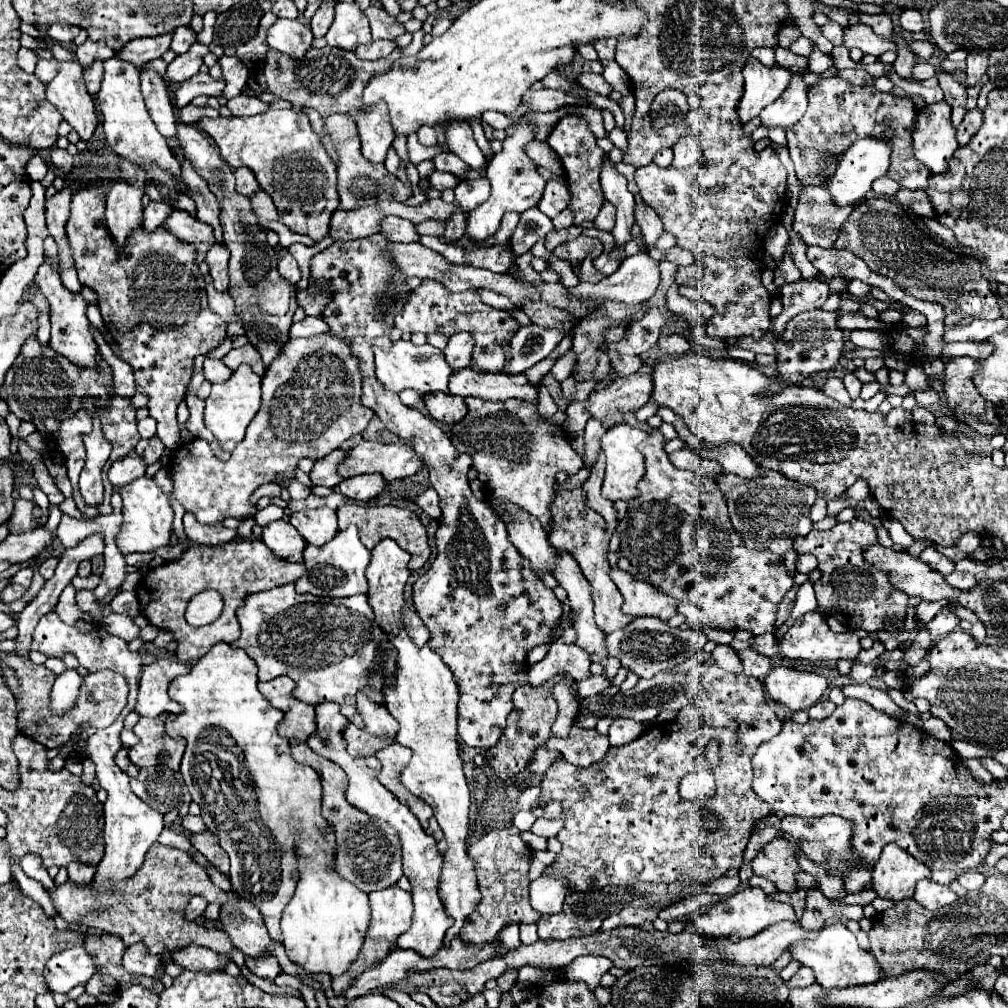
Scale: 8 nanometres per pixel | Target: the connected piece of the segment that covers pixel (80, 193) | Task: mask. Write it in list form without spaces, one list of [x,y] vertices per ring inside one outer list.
[[[89,185],[77,189],[71,201],[71,217],[67,223],[67,239],[73,249],[75,267],[79,273],[81,285],[93,289],[97,293],[97,307],[101,309],[103,321],[113,335],[115,343],[121,347],[121,359],[133,367],[135,385],[141,393],[149,397],[147,409],[149,417],[157,421],[157,437],[165,443],[167,449],[179,447],[179,423],[177,423],[177,405],[185,399],[187,385],[193,375],[193,361],[197,355],[207,355],[215,347],[223,343],[227,337],[227,325],[221,321],[217,313],[207,307],[205,297],[205,281],[195,263],[197,249],[191,243],[175,239],[167,229],[157,227],[155,231],[145,231],[143,225],[137,229],[123,249],[111,241],[111,233],[107,233],[105,223],[105,193],[107,185]]]

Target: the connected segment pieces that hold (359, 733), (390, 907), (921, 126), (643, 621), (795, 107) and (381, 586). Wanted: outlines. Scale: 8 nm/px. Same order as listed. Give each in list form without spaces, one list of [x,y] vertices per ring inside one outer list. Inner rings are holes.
[[[357,695],[357,709],[365,719],[365,729],[357,725],[349,725],[345,731],[345,741],[349,745],[351,757],[369,757],[375,751],[395,743],[395,733],[399,731],[399,723],[387,713],[383,705],[371,703],[367,695]]]
[[[397,885],[385,889],[385,891],[375,891],[375,893],[369,893],[369,905],[371,905],[371,925],[369,925],[369,931],[367,931],[367,937],[365,937],[365,945],[361,949],[361,955],[359,959],[349,967],[347,973],[343,973],[341,977],[335,977],[333,979],[333,991],[337,995],[345,993],[349,989],[349,985],[353,985],[355,977],[359,977],[363,971],[371,969],[373,965],[377,965],[379,961],[387,959],[387,955],[393,951],[391,945],[397,945],[397,937],[399,933],[405,933],[409,927],[411,927],[411,895],[403,889],[399,889]]]
[[[941,101],[929,105],[917,115],[917,129],[913,133],[915,157],[933,173],[947,173],[947,161],[959,147],[955,127],[951,125],[951,107]]]
[[[639,617],[631,625],[619,629],[615,633],[609,633],[605,643],[607,643],[609,653],[613,657],[617,657],[621,661],[621,665],[627,665],[637,677],[649,679],[653,675],[657,675],[659,671],[671,669],[671,667],[683,663],[687,657],[701,651],[705,647],[705,643],[707,643],[707,637],[705,637],[703,631],[679,629],[679,627],[673,629],[661,619]]]
[[[809,67],[793,73],[793,79],[785,89],[785,93],[775,103],[767,105],[767,109],[763,109],[761,113],[763,123],[781,125],[787,129],[789,125],[793,125],[797,119],[803,117],[807,109],[807,91],[809,91],[809,85],[803,81],[805,73],[809,73]]]
[[[383,539],[381,543],[375,545],[375,549],[371,549],[371,561],[365,573],[367,583],[369,583],[367,597],[369,597],[369,605],[373,607],[375,621],[389,635],[395,635],[399,633],[399,629],[405,629],[405,627],[411,627],[411,629],[423,627],[423,621],[419,619],[419,615],[413,609],[409,609],[403,597],[405,583],[411,575],[407,569],[407,563],[409,563],[409,555],[393,539]]]

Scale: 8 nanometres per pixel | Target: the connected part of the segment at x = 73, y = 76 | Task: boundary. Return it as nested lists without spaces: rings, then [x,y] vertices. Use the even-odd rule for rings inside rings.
[[[63,61],[57,77],[47,85],[47,99],[57,107],[57,111],[63,115],[63,119],[79,133],[81,141],[89,141],[95,133],[95,127],[99,123],[99,115],[95,109],[93,97],[87,93],[87,87],[83,85],[83,67],[77,61]]]

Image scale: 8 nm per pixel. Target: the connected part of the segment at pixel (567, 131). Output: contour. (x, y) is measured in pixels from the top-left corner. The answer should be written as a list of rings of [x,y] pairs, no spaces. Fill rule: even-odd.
[[[569,115],[563,117],[553,131],[549,133],[549,137],[545,139],[545,143],[557,153],[557,157],[563,161],[565,167],[565,177],[569,181],[569,191],[571,191],[571,203],[569,209],[575,213],[575,225],[581,225],[583,221],[593,221],[603,205],[603,193],[601,193],[601,185],[599,185],[599,173],[601,173],[601,161],[605,157],[603,149],[597,147],[595,143],[595,135],[589,131],[585,119]]]

